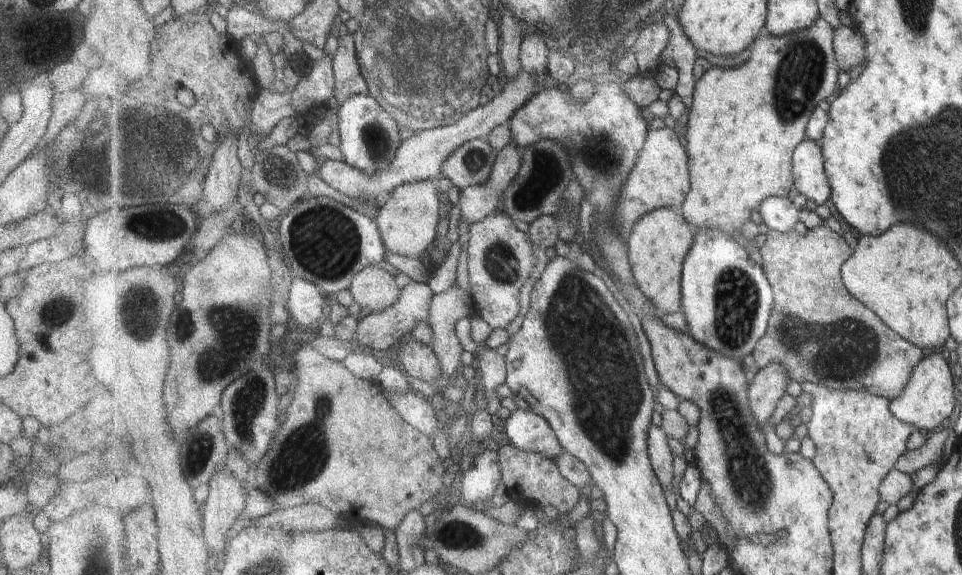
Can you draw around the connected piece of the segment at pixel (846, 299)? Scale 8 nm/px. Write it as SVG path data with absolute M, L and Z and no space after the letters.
M826 224L807 230L803 236L796 231L782 233L773 229L766 236L761 250L762 266L769 274L769 282L773 282L777 298L769 334L752 352L759 368L779 364L799 384L809 381L839 390L865 388L889 400L899 398L925 352L901 338L865 303L849 294L842 270L854 249L845 238Z

